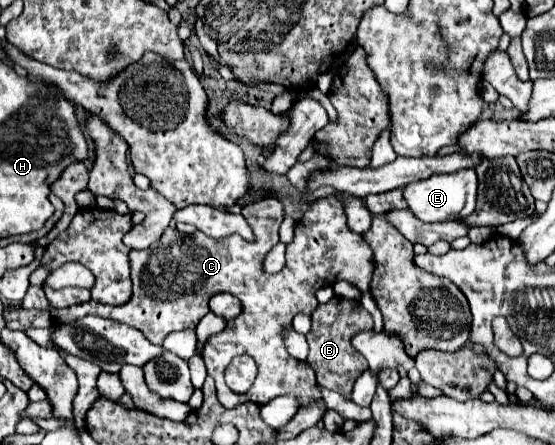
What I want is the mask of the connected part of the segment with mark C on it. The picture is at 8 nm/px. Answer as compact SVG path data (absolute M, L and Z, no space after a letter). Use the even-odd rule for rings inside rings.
M323 197L317 199L297 223L295 239L287 245L285 267L279 273L267 273L263 269L263 259L279 243L279 225L283 217L281 203L277 199L261 199L245 205L241 213L253 229L253 241L245 241L241 235L213 239L201 231L195 231L193 235L181 235L169 227L151 247L129 253L133 281L133 295L129 303L111 307L97 301L87 301L85 305L53 309L51 319L55 323L73 323L85 315L99 315L103 319L113 319L117 323L135 327L151 343L161 345L163 337L173 331L183 331L189 327L195 329L199 319L207 313L209 299L215 293L227 291L241 301L243 311L239 317L227 321L221 333L211 335L203 351L203 361L207 365L207 373L215 379L221 405L229 409L247 401L265 405L281 393L297 393L301 405L321 399L321 393L315 387L315 373L311 365L303 365L303 361L295 361L287 353L285 329L291 327L291 321L297 313L313 315L317 309L317 289L323 285L333 285L337 277L341 277L341 271L345 281L355 285L361 293L367 293L373 273L371 249L361 235L347 227L343 203L337 197ZM243 353L253 355L259 375L247 393L237 395L225 385L223 373L231 359Z

